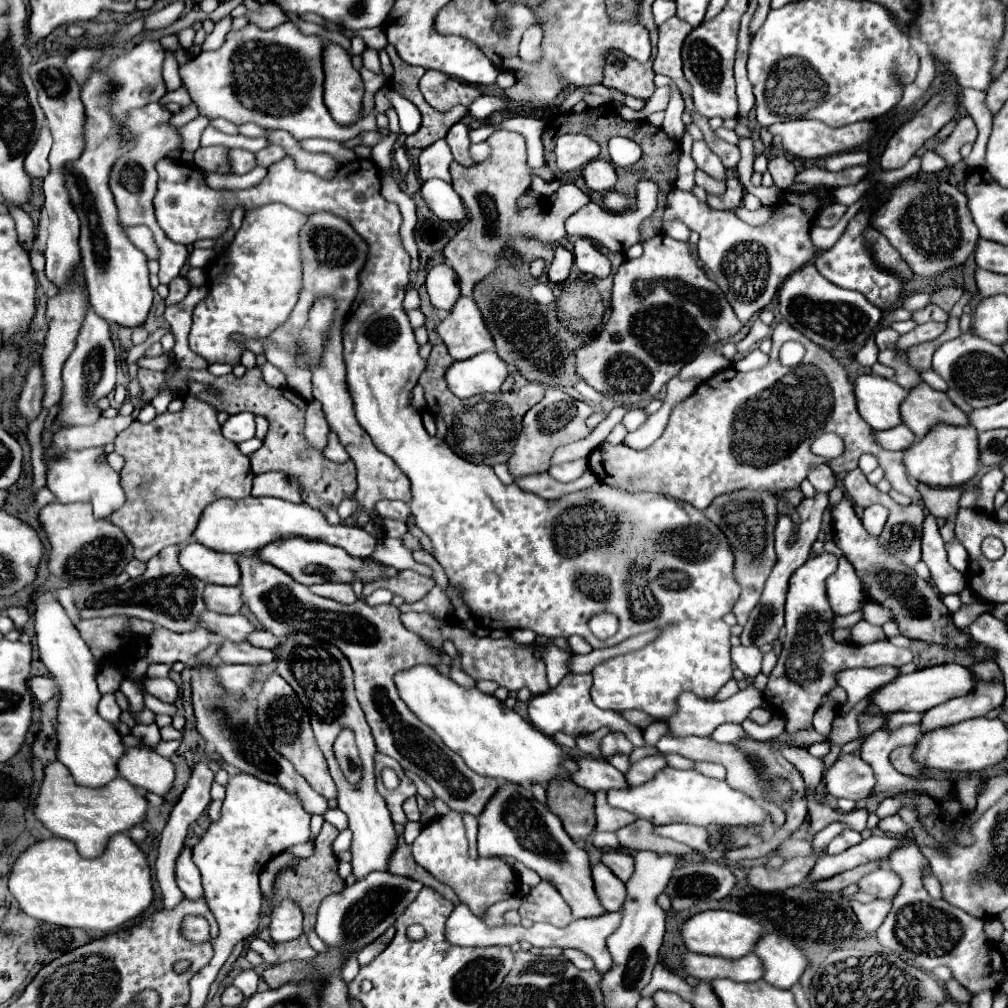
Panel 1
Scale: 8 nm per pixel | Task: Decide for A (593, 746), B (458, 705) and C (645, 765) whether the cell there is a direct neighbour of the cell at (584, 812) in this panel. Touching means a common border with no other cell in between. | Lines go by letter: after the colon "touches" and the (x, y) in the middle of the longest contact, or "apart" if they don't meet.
A: apart
B: touches (556, 778)
C: apart

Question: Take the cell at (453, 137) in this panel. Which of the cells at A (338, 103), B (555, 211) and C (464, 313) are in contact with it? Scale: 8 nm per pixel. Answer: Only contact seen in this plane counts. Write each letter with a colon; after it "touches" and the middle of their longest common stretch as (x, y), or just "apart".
A: apart
B: touches (464, 165)
C: apart

